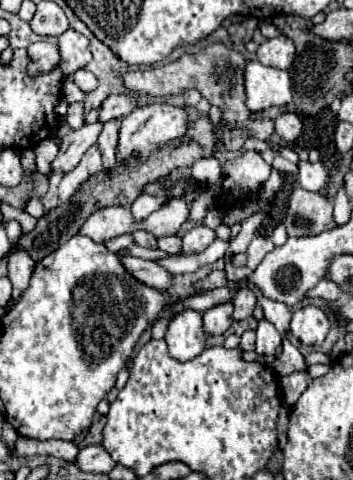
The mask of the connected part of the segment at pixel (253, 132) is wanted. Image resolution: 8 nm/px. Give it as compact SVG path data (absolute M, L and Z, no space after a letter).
M214 43L206 47L198 55L182 55L176 63L168 63L164 67L148 69L148 71L132 71L124 75L124 83L128 89L140 91L144 95L178 95L188 89L202 91L202 97L210 101L210 105L216 105L222 109L222 117L232 125L244 125L248 129L250 137L256 139L268 139L274 133L274 121L262 119L262 121L250 121L250 111L246 109L244 101L244 57L238 51L232 51L220 43Z

